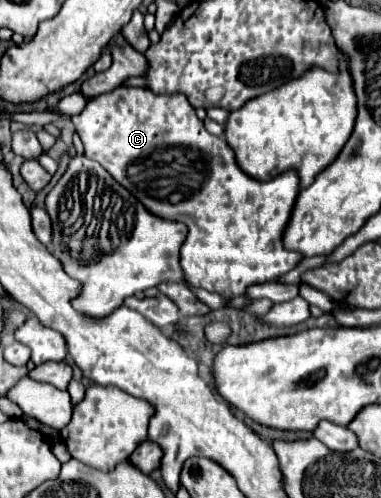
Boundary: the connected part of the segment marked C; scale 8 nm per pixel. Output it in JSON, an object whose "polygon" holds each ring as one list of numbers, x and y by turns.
{"polygon":[[117,87,111,93,91,99,79,115,71,117,71,121,83,141,85,157,95,159,105,167,117,183,145,205,149,213,187,225,189,233,179,249,179,263,183,279,191,287,207,289,231,299,245,295,251,285,277,281,301,261,301,255,285,251,281,245,283,229,299,193,297,173,285,171,265,183,247,177,237,167,233,149,227,141,207,133,203,121,195,115,195,109,183,93,157,95,143,87]]}

